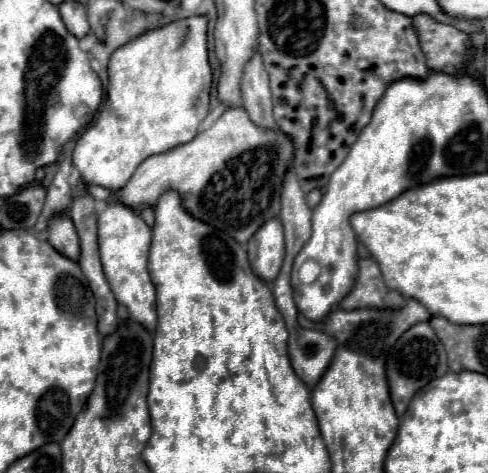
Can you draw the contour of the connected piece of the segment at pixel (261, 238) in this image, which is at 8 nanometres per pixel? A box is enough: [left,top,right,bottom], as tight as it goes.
[248,220,284,280]

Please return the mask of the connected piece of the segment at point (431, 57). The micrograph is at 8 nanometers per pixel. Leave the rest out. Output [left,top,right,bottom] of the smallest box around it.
[414,16,468,72]

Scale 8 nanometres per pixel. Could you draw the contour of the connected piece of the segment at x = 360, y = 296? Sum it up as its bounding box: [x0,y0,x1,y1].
[340,258,404,310]

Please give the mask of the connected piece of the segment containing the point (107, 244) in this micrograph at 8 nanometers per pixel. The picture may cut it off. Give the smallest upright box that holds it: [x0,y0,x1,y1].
[98,202,156,332]

